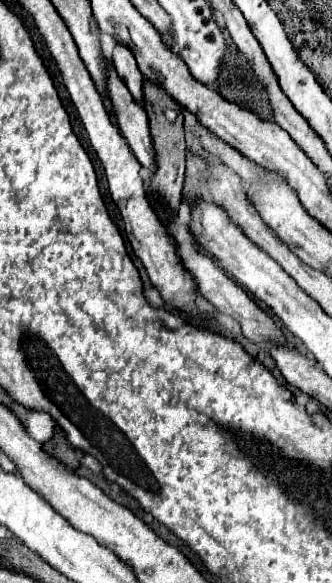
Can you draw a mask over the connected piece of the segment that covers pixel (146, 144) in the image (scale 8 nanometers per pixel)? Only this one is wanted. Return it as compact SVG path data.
M106 61L108 75L106 75L106 95L112 103L112 113L116 117L116 125L124 139L128 141L132 153L140 161L142 167L152 169L154 167L154 149L152 149L152 139L150 139L150 129L148 129L148 119L146 111L140 103L128 95L128 89L124 87L122 79L112 71L112 61Z

